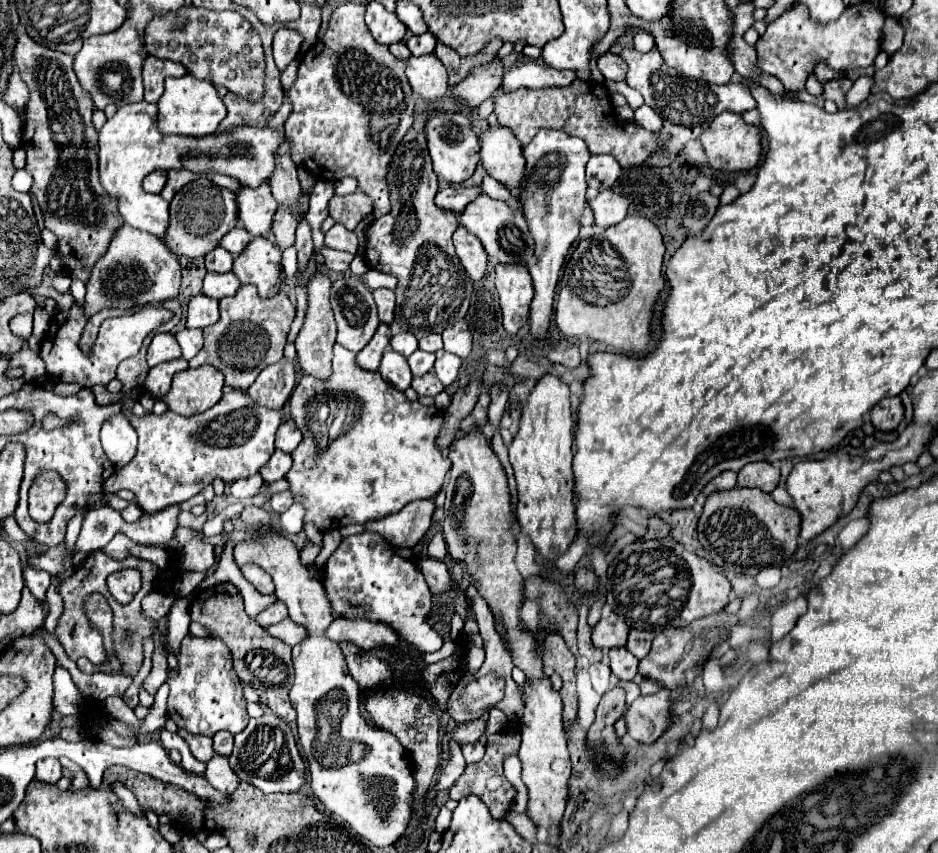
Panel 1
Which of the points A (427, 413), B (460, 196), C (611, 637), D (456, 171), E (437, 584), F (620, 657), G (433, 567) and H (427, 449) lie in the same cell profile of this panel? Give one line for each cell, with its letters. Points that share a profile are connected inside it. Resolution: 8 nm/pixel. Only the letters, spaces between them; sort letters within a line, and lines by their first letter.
A H
B
C
D
E G
F

